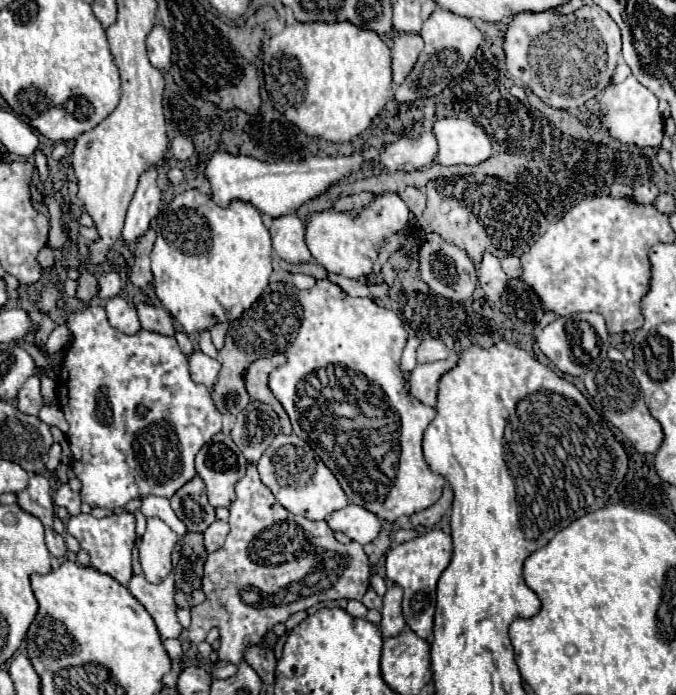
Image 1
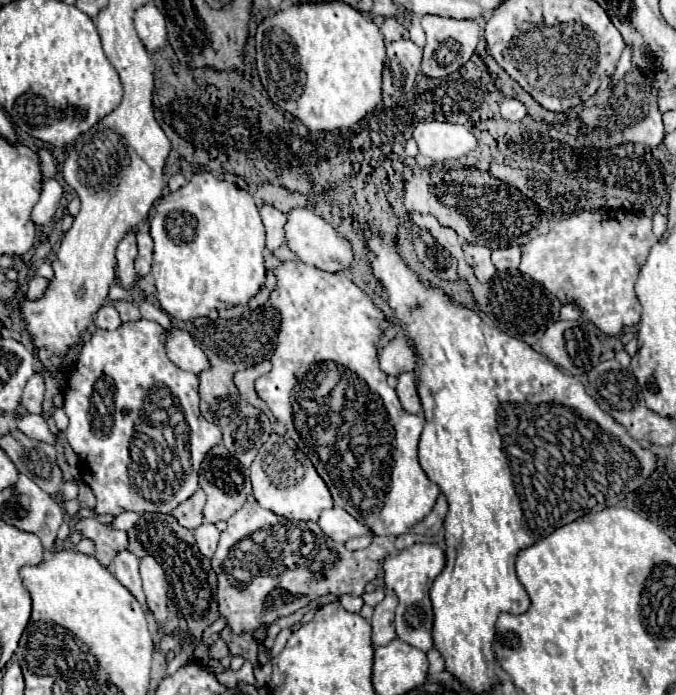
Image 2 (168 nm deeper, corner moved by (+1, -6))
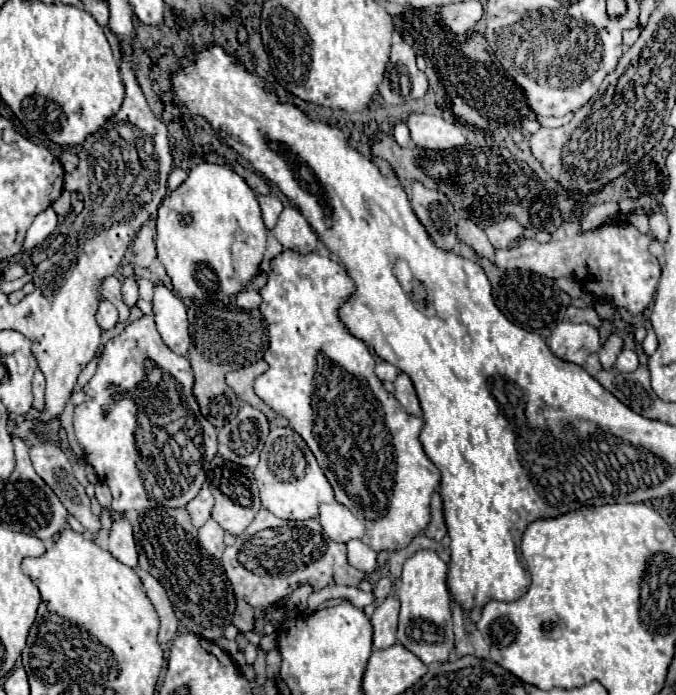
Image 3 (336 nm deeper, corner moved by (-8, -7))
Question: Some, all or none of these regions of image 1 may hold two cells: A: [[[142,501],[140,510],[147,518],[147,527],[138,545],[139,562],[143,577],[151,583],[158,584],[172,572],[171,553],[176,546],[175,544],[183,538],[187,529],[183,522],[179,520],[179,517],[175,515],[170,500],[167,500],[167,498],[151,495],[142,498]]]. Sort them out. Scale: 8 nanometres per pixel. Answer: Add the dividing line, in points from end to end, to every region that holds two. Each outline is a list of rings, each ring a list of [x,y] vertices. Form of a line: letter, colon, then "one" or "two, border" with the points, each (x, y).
A: two, border (147, 518), (160, 518), (180, 539)

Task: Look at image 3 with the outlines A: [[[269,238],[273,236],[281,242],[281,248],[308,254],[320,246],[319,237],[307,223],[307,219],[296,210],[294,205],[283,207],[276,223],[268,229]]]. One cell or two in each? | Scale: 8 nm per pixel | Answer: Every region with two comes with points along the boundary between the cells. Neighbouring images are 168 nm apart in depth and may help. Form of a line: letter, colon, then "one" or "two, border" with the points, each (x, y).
A: one

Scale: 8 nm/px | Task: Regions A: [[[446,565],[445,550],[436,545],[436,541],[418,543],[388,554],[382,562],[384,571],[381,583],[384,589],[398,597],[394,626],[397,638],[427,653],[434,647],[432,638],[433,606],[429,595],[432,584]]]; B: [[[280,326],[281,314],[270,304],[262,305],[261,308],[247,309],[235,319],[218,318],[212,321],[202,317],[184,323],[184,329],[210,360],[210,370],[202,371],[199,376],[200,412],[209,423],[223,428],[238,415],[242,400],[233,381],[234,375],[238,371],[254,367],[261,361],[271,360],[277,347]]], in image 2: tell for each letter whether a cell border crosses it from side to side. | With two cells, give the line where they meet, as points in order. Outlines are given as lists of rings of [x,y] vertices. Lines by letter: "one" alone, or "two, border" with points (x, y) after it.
A: one
B: one

